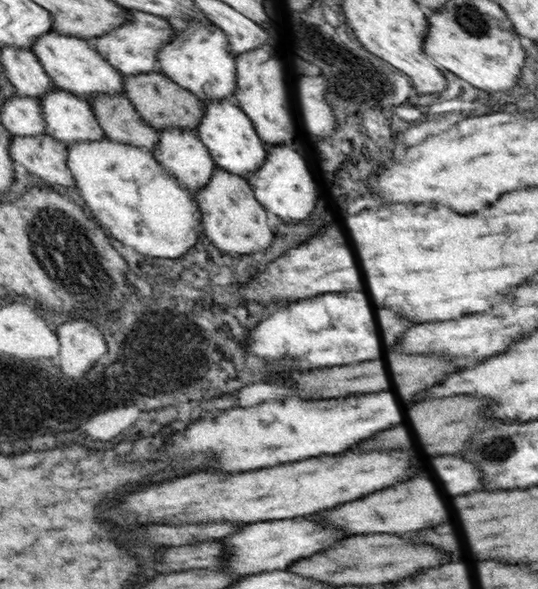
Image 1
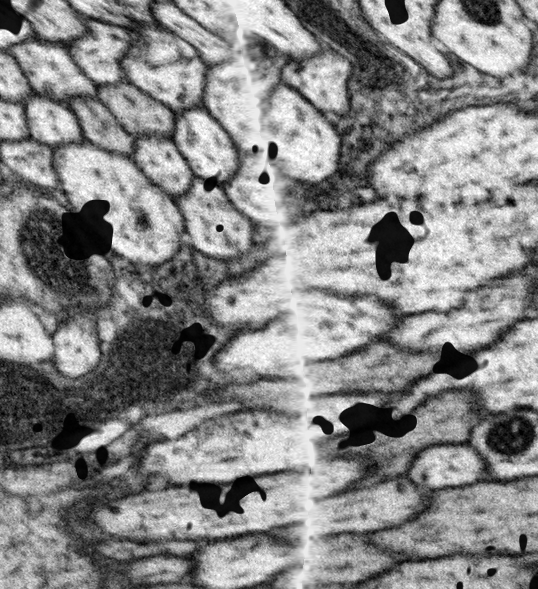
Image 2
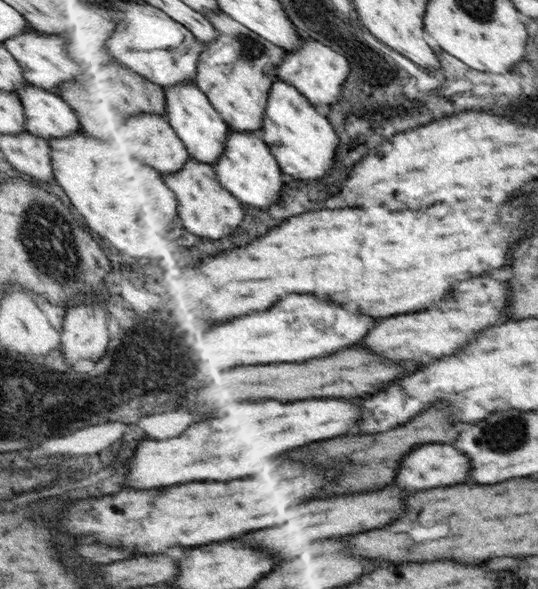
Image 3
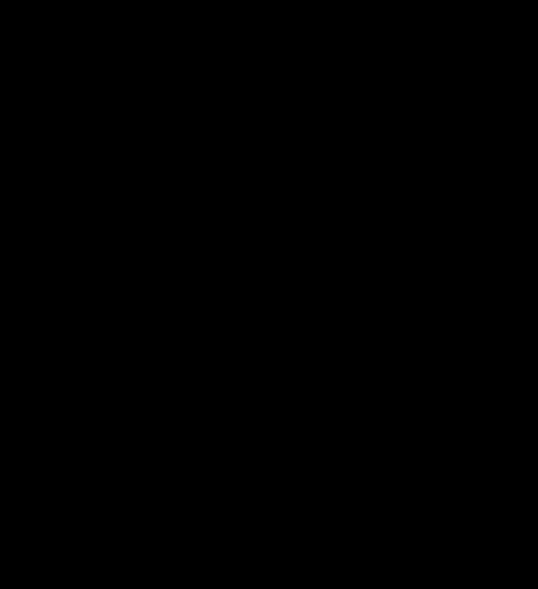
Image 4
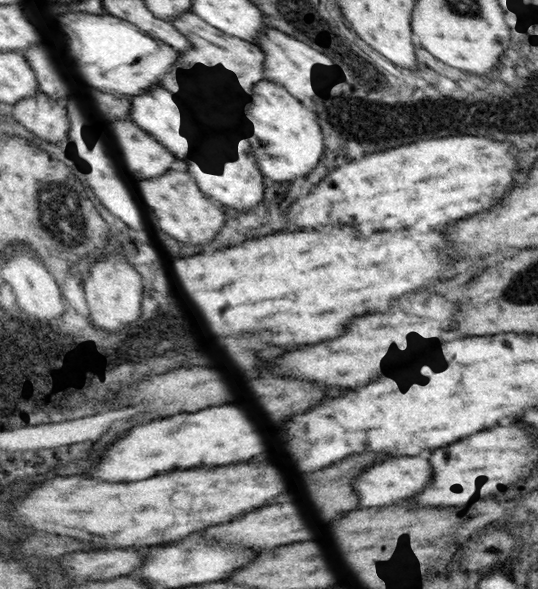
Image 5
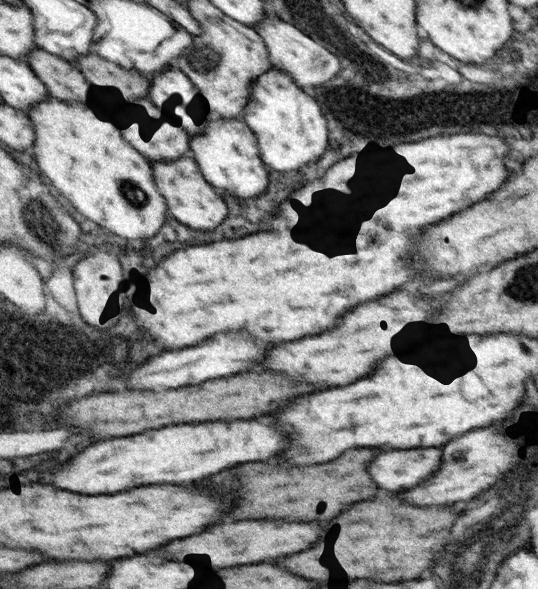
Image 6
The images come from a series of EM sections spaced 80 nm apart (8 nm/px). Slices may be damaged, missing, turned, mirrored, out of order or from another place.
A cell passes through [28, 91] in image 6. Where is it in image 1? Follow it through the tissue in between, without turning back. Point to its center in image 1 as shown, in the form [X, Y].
[67, 117]

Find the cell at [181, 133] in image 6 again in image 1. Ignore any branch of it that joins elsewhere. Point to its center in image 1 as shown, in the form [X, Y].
[181, 151]

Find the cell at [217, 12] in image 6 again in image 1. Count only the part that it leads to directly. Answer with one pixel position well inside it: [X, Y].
[272, 83]

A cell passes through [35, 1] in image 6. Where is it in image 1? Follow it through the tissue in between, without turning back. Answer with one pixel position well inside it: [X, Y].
[134, 47]

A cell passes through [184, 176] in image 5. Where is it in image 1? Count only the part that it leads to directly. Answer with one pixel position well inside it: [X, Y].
[239, 225]

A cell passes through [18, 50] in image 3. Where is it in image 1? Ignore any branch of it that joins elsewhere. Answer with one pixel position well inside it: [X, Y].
[76, 69]

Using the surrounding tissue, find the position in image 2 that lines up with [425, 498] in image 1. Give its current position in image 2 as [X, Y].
[404, 496]

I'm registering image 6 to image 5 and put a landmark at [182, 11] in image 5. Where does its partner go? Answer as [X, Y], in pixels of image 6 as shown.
[201, 1]

